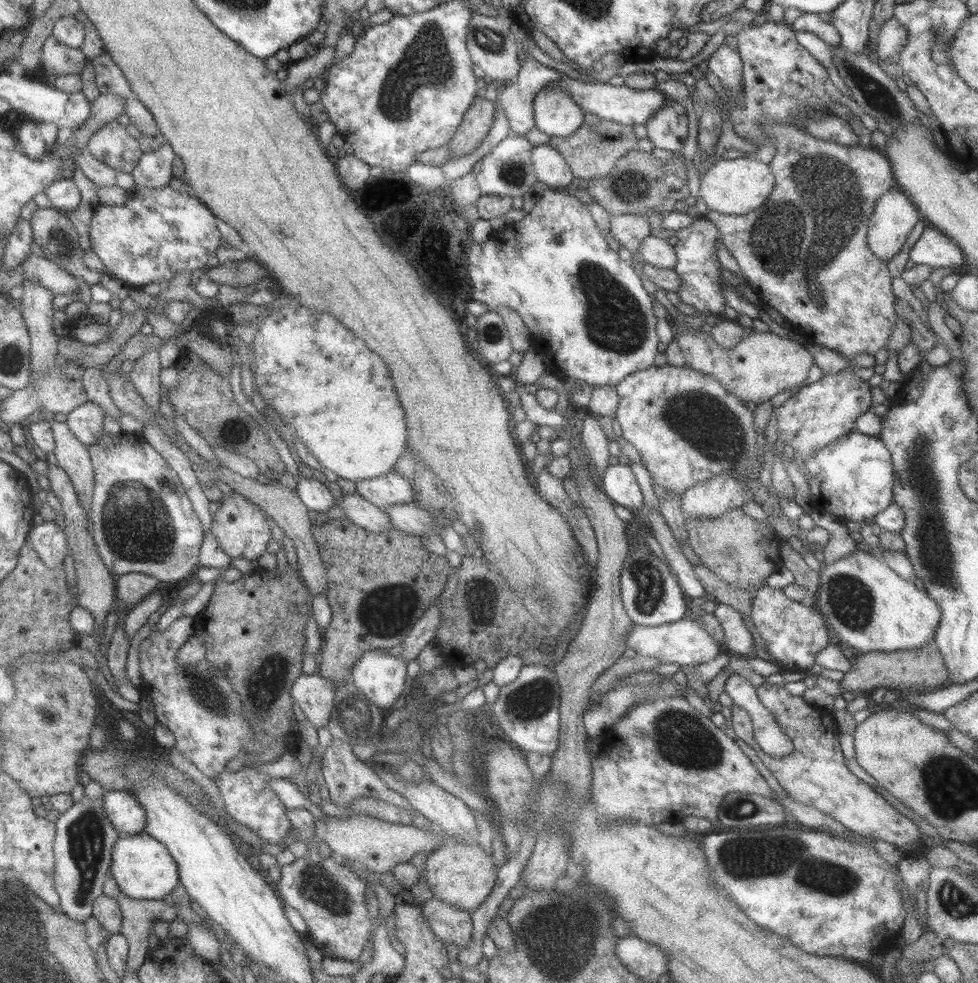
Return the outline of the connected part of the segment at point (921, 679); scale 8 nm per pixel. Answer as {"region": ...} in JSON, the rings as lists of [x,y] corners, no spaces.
{"region":[[[933,640],[919,648],[901,649],[893,652],[869,651],[856,654],[855,669],[847,671],[838,682],[840,690],[862,692],[893,689],[903,684],[905,688],[931,688],[946,685],[948,670],[942,660],[942,654]]]}

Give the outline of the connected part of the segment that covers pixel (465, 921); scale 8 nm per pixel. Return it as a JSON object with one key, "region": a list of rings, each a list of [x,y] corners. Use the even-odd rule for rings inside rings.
{"region":[[[434,899],[420,900],[417,906],[437,940],[445,946],[457,947],[457,950],[467,948],[473,930],[469,912]]]}

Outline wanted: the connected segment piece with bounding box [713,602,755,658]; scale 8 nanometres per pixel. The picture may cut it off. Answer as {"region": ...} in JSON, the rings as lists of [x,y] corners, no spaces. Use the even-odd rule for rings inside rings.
{"region":[[[716,602],[713,615],[726,636],[723,650],[729,654],[743,655],[745,658],[755,657],[751,633],[743,623],[741,613],[726,604]]]}

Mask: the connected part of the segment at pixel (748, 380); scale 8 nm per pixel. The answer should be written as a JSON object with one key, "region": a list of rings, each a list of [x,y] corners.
{"region":[[[700,327],[687,333],[677,333],[674,338],[687,367],[712,376],[733,396],[755,404],[769,401],[772,396],[784,390],[805,385],[808,368],[814,364],[813,355],[801,344],[770,331],[763,333],[753,329],[746,330],[736,346],[729,349],[720,347],[712,336],[701,331]]]}

